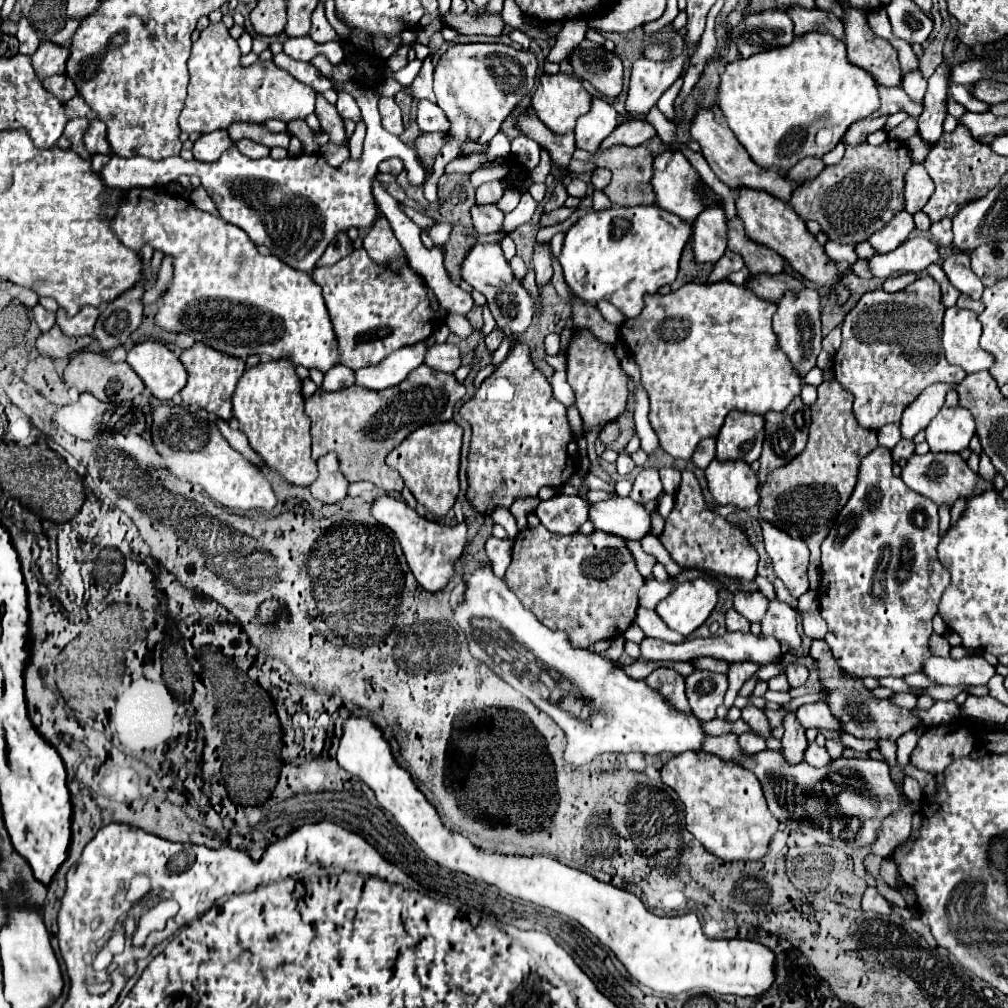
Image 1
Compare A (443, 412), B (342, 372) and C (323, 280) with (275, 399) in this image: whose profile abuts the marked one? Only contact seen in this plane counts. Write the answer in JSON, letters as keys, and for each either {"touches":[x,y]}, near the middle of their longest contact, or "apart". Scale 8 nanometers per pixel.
{"A":{"touches":[309,430]},"B":"apart","C":"apart"}

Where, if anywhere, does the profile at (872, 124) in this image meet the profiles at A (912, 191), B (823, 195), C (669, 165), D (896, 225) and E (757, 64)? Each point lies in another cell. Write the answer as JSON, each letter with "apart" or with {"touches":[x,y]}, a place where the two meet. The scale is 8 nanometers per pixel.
{"A":"apart","B":{"touches":[855,145]},"C":"apart","D":"apart","E":{"touches":[853,124]}}

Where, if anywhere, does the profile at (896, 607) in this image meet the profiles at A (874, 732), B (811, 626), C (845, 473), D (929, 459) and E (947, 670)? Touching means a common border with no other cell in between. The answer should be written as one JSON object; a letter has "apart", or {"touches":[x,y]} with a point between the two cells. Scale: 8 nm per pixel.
{"A":{"touches":[832,653]},"B":{"touches":[824,621]},"C":{"touches":[838,515]},"D":{"touches":[917,492]},"E":{"touches":[925,662]}}

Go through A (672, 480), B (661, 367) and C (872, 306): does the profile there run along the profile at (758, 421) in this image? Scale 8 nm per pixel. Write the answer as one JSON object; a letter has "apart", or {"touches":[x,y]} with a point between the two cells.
{"A":"apart","B":{"touches":[739,410]},"C":"apart"}

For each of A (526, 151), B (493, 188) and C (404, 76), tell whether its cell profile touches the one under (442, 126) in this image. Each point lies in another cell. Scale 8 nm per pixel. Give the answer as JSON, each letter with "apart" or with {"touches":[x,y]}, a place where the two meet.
{"A":"apart","B":"apart","C":"apart"}

